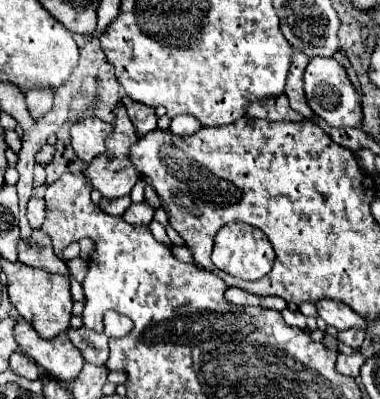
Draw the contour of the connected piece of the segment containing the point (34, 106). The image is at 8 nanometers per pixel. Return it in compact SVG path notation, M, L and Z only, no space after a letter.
M31 90L25 96L25 104L27 104L27 110L29 110L31 118L39 120L53 106L53 92L51 90Z

